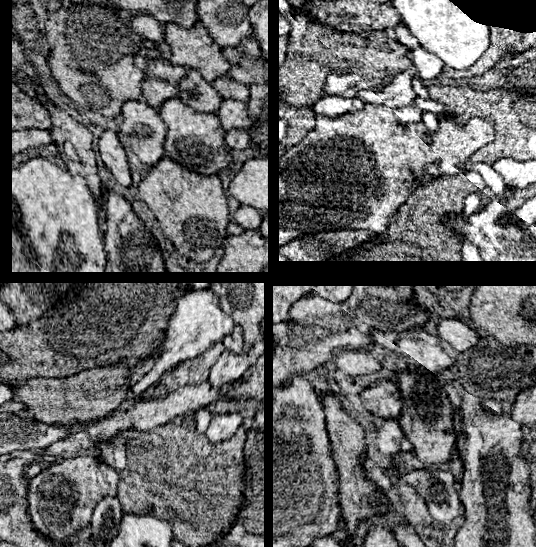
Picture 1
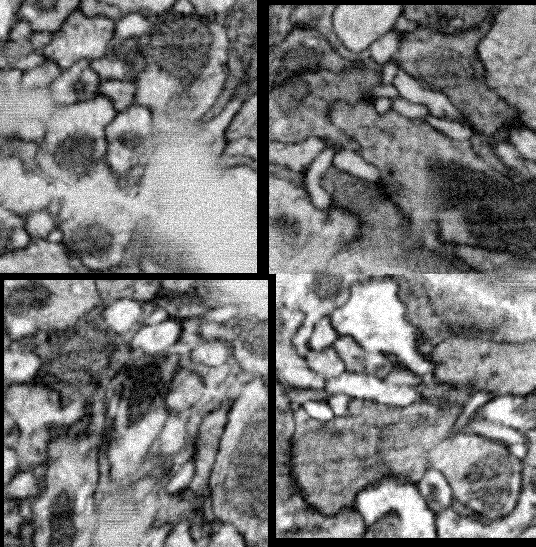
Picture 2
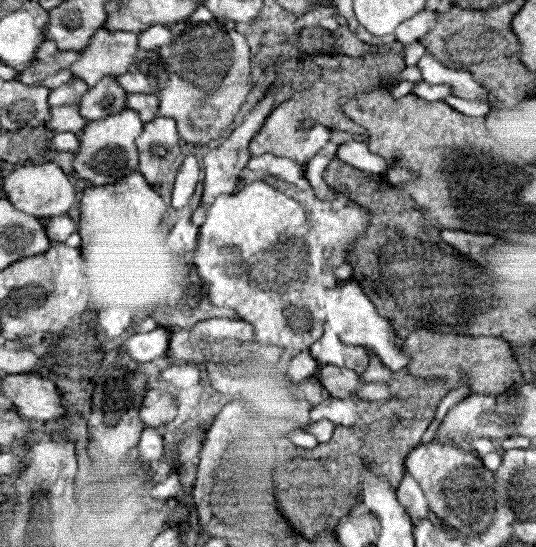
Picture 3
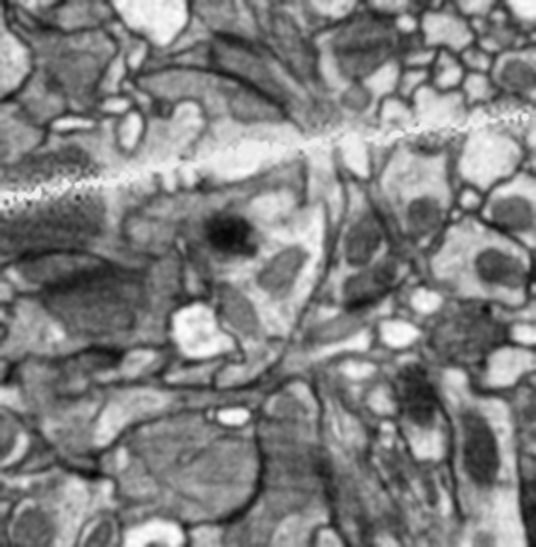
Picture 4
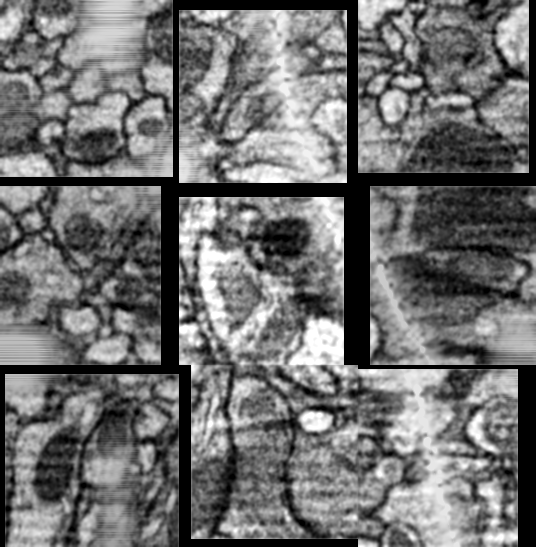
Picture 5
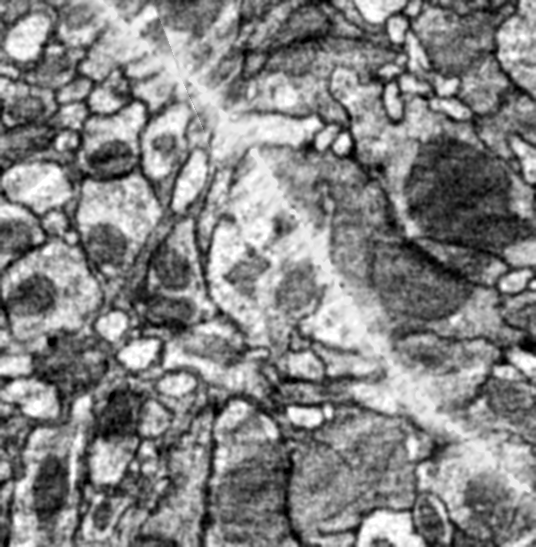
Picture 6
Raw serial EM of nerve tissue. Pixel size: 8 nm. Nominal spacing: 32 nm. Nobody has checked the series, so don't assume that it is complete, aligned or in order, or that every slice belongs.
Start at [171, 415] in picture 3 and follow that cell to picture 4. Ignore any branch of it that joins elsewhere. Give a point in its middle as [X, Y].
[381, 400]

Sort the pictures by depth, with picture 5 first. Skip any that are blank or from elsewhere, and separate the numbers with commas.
5, 4, 6, 1, 2, 3

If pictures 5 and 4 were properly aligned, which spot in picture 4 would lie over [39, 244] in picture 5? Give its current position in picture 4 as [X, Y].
[465, 222]

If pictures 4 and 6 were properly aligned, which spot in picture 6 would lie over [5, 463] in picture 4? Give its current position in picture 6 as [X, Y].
[499, 426]

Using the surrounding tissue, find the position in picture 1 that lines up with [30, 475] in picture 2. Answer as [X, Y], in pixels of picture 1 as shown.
[532, 443]

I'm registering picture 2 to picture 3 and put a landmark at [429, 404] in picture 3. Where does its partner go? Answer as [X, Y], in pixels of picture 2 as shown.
[457, 402]

